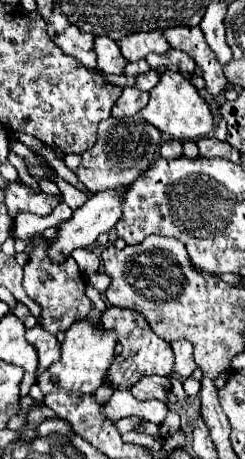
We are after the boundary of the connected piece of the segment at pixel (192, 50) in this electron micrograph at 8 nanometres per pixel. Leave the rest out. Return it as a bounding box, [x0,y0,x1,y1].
[165,26,227,96]

